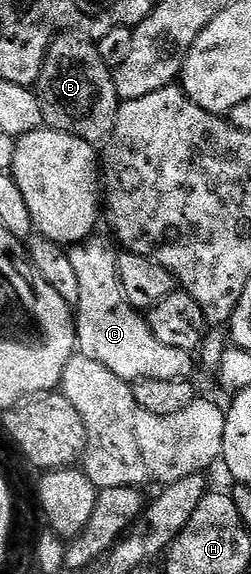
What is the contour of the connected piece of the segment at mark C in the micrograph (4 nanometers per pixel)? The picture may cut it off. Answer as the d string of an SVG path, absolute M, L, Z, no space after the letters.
M89 237L73 244L68 251L72 269L76 269L80 281L80 297L76 304L77 350L92 361L100 361L100 365L116 377L127 381L190 377L195 356L189 351L172 349L172 345L164 345L164 341L156 341L149 318L126 299L118 276L119 252L114 251L115 244L109 238L96 238Z

